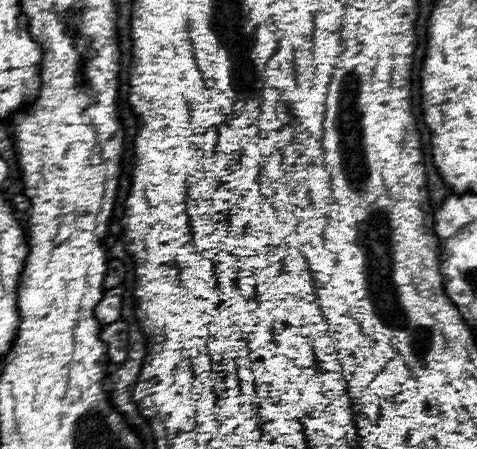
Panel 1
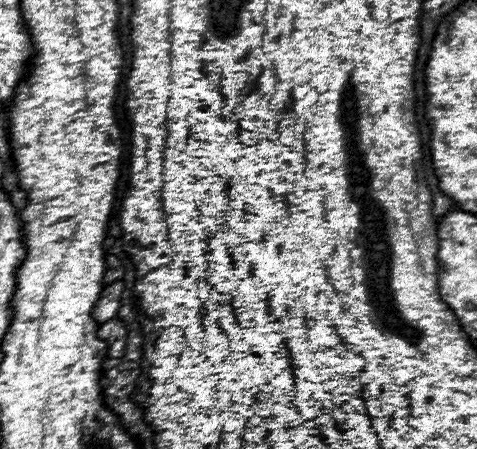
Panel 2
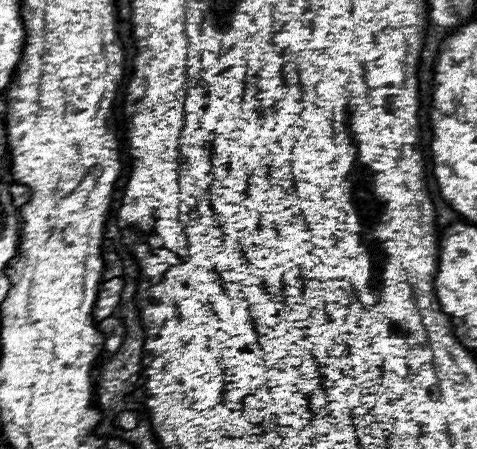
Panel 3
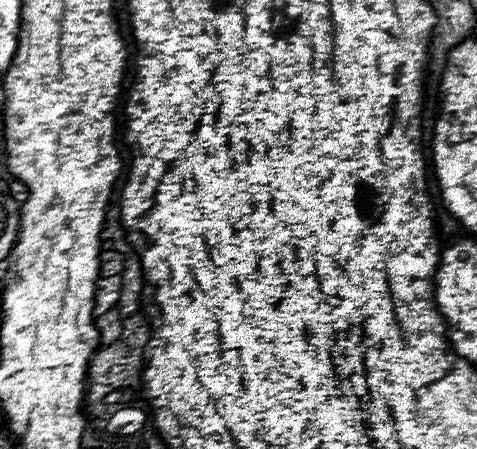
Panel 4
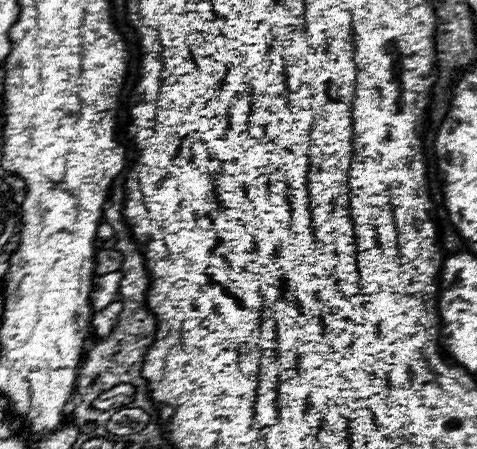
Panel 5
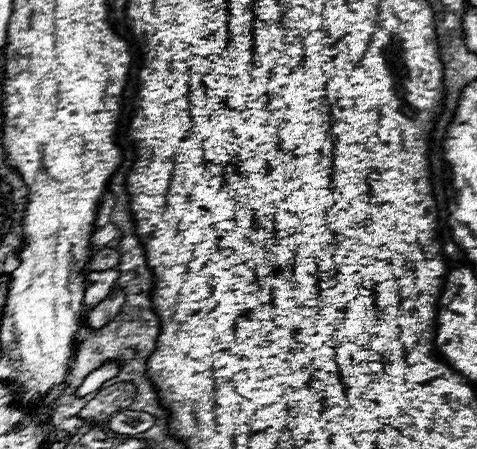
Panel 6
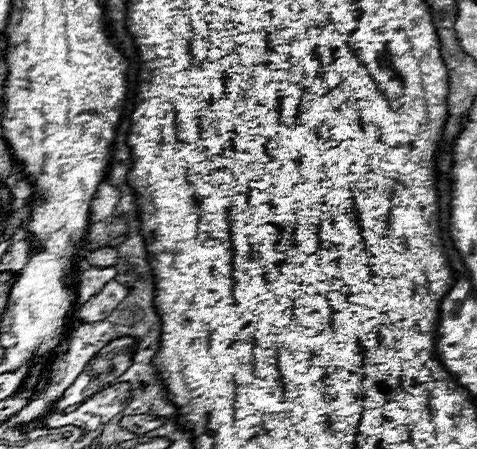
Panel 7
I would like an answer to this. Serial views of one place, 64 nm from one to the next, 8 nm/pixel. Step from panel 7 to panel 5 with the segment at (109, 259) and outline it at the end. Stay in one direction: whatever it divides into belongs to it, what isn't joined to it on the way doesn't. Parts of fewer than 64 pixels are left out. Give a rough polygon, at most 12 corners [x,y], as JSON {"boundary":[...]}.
{"boundary":[[118,250],[96,254],[96,274],[120,270],[124,258]]}

